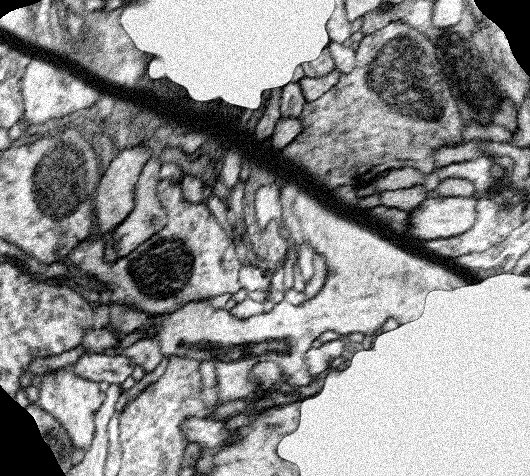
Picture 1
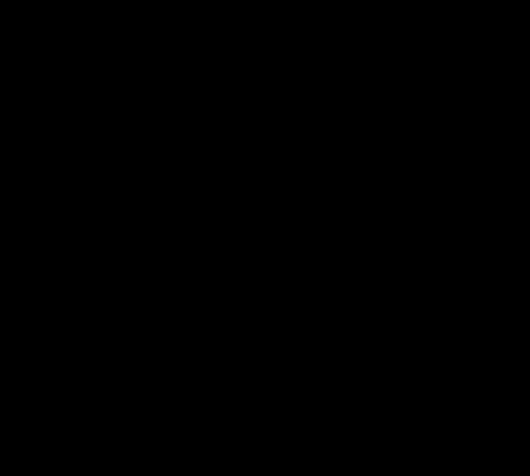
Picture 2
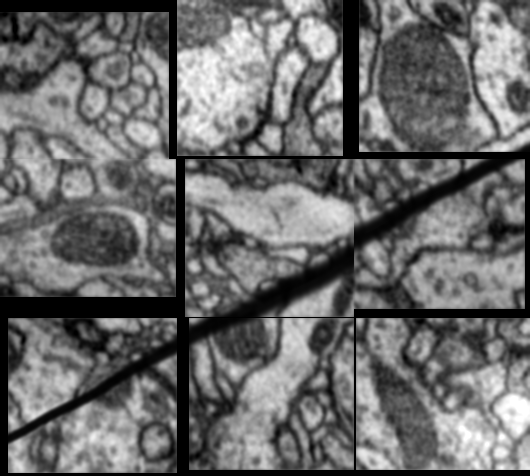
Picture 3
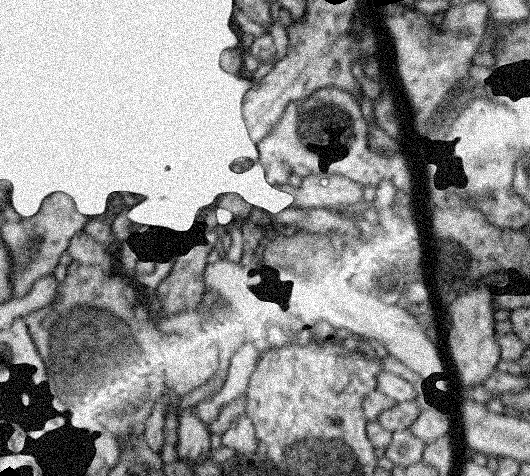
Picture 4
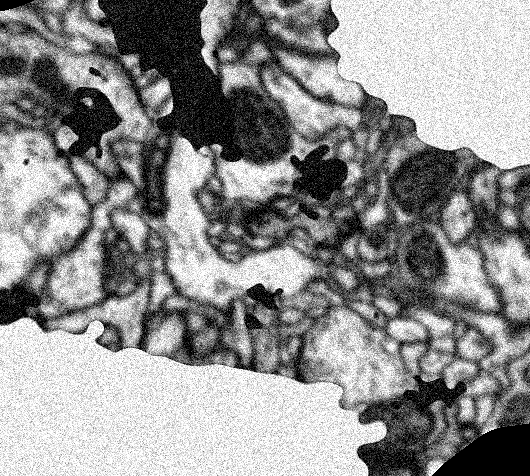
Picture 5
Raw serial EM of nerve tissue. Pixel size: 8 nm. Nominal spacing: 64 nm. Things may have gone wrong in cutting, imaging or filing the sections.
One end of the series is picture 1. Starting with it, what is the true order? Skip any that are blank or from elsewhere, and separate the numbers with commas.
1, 5, 3, 4

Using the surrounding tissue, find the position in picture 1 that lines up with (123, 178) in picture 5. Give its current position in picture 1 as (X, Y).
(253, 376)

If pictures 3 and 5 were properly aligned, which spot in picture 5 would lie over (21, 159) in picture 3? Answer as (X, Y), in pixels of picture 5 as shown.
(512, 234)

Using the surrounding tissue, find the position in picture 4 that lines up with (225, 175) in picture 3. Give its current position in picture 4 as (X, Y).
(326, 322)

